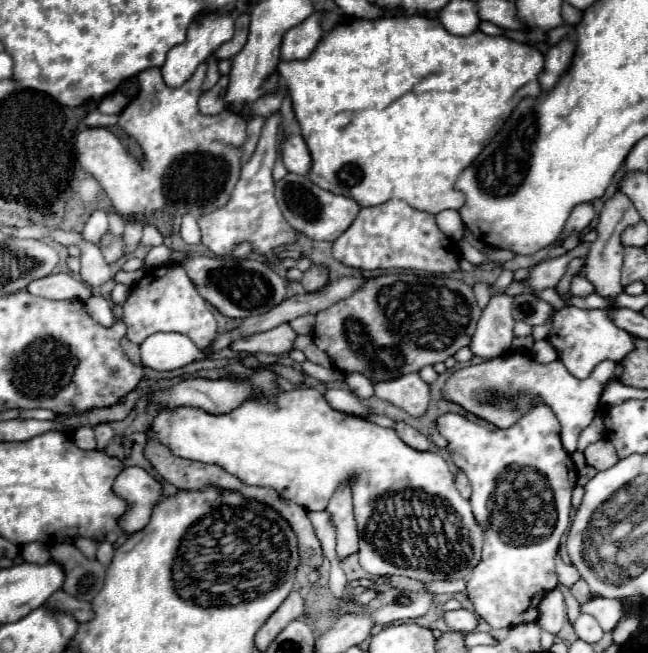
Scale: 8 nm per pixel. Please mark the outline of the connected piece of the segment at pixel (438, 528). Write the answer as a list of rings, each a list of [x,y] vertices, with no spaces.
[[[261,369],[251,377],[251,381],[261,387],[261,399],[245,401],[229,415],[215,417],[197,409],[177,409],[171,413],[161,411],[151,429],[157,431],[157,435],[161,435],[161,443],[169,443],[177,455],[219,465],[245,485],[273,487],[307,511],[319,509],[319,503],[329,503],[335,489],[349,485],[359,531],[357,555],[361,567],[371,575],[403,575],[417,581],[465,579],[477,567],[481,561],[483,527],[475,521],[469,501],[455,489],[453,473],[441,455],[409,447],[393,429],[335,411],[317,389],[281,391],[271,369]]]

